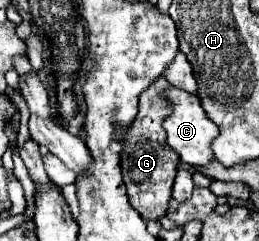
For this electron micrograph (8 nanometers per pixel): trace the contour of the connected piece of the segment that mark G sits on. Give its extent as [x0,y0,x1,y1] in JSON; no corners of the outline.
[122,77,180,221]

